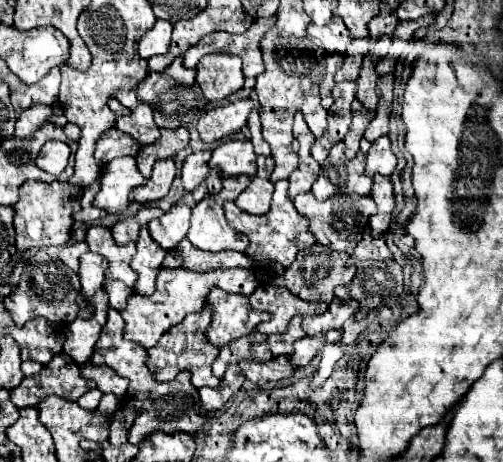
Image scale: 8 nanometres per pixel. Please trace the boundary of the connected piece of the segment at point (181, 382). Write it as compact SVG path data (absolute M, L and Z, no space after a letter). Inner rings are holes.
M108 312L108 320L100 332L100 338L92 354L92 364L110 366L118 376L124 376L126 380L130 380L130 388L122 398L124 406L130 406L136 410L136 418L128 430L128 442L142 444L142 440L146 440L158 430L166 434L174 434L174 432L196 434L198 430L202 430L202 426L206 424L206 418L200 414L200 396L190 382L190 372L184 370L170 382L158 382L154 378L154 372L146 364L148 350L140 344L124 340L122 328L124 324L122 324L120 312Z

